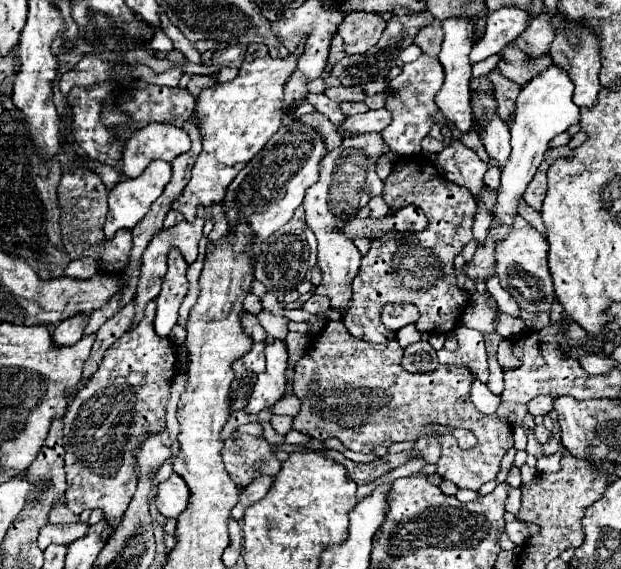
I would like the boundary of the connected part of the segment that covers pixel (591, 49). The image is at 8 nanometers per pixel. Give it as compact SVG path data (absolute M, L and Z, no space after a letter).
M567 22L569 30L573 32L579 32L579 46L573 46L569 44L569 40L565 38L563 32L557 32L555 40L551 42L551 58L553 62L563 68L571 82L575 84L575 90L573 90L573 100L577 106L585 106L585 108L593 108L597 104L597 94L601 90L601 84L599 84L599 70L601 70L601 56L599 56L599 38L589 30L589 28L583 28L579 24L573 24L573 22Z

